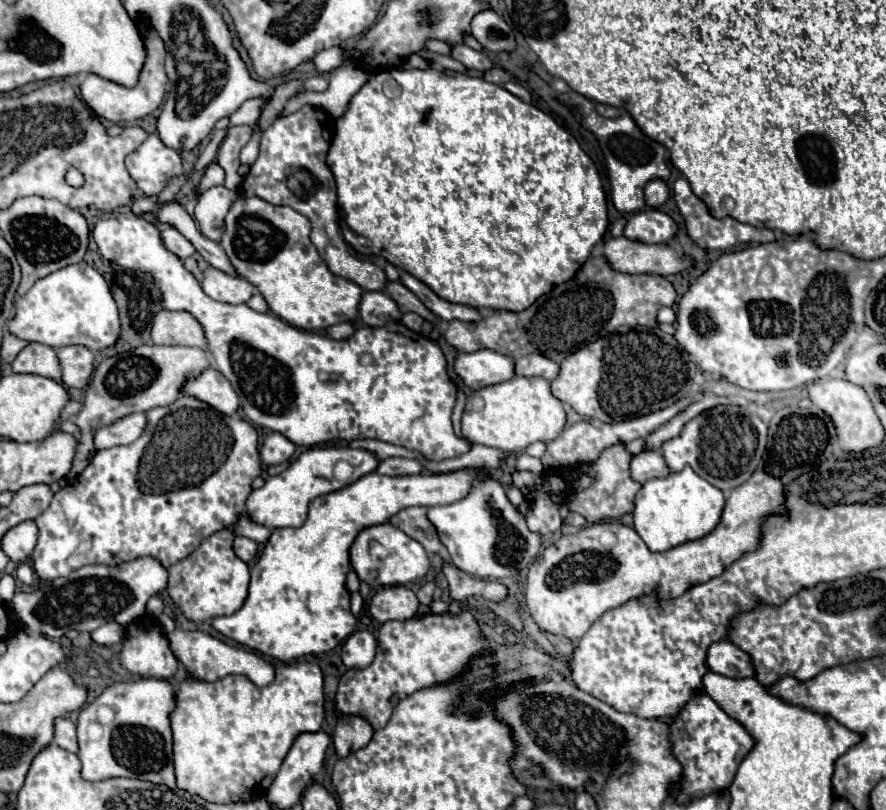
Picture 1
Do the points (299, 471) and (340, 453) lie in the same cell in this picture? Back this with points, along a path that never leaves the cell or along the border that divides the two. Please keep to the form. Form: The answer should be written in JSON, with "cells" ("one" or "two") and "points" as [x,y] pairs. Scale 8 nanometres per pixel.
{"cells":"one","points":[[307,463]]}

